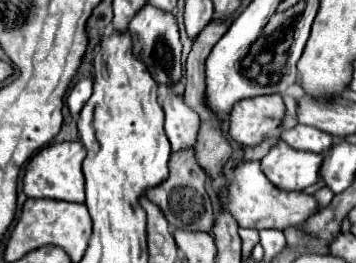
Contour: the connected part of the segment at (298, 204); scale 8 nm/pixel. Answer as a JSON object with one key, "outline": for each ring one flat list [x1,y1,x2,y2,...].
{"outline":[[242,161,232,169,228,185,220,191,220,201,240,227,252,229,286,229,290,225,304,223,316,211,316,201,310,195,278,191,278,187,274,187,274,183,270,183,270,179,260,171,258,161]]}

